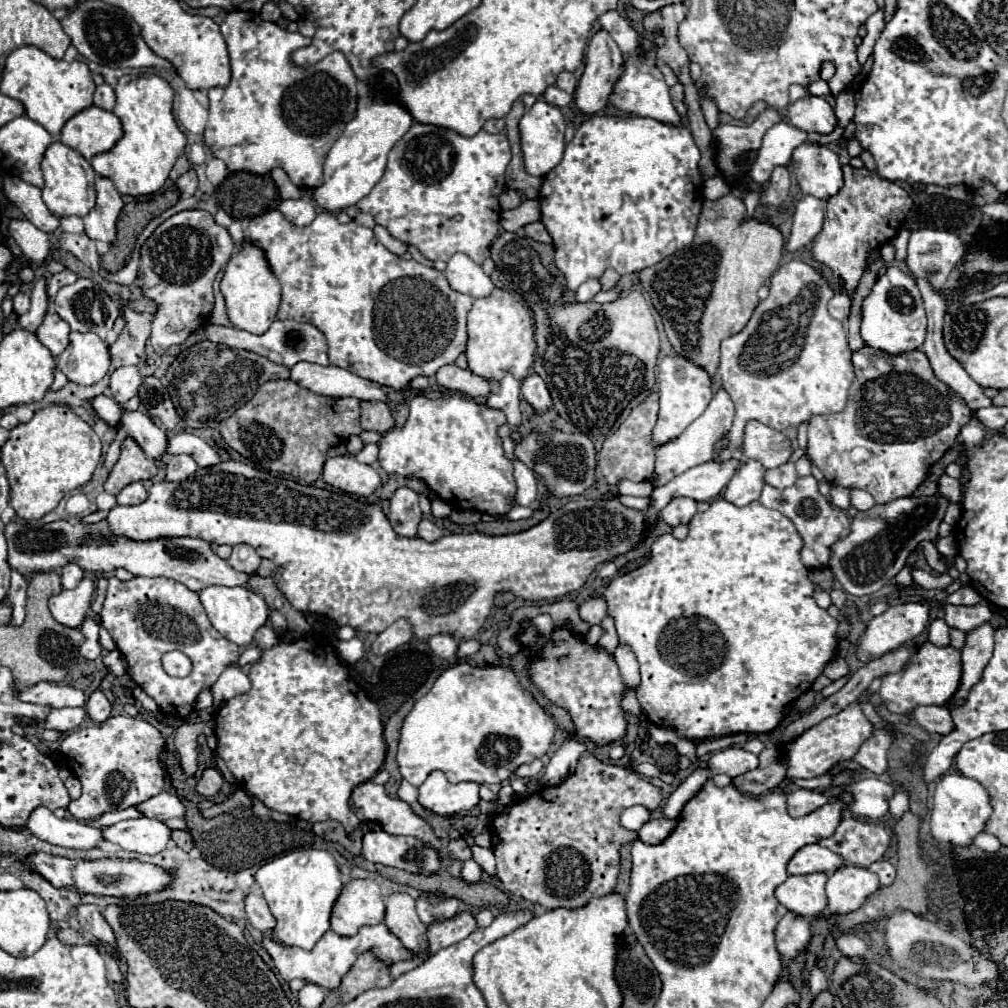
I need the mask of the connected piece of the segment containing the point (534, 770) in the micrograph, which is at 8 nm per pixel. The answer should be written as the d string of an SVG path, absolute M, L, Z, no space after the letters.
M533 760L531 764L523 764L523 766L519 766L515 774L517 774L519 778L533 780L533 778L539 778L541 770L543 770L543 762L541 762L541 760Z

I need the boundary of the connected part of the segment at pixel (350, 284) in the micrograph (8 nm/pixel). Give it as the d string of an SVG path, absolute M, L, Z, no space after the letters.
M271 210L271 212L265 212L263 216L257 216L251 220L249 228L245 230L245 236L247 240L255 240L267 254L267 260L271 264L271 270L275 272L277 280L281 282L283 286L283 296L281 296L281 306L279 306L279 312L277 312L277 318L279 320L299 320L299 322L309 322L313 326L317 326L327 342L329 342L329 362L339 366L339 368L347 368L349 372L355 372L357 376L365 378L365 380L371 380L371 382L377 382L377 384L383 384L383 386L389 386L389 388L395 388L395 390L401 390L405 388L413 378L417 376L435 376L435 372L445 366L445 364L453 364L457 360L457 356L461 352L465 352L467 348L467 326L465 326L465 316L467 312L471 310L471 304L473 304L473 298L471 296L465 296L461 292L455 292L449 284L447 284L447 278L443 272L435 270L435 268L429 268L429 266L423 266L415 260L403 260L399 258L397 254L389 252L381 242L377 242L375 234L371 228L365 228L361 224L357 224L355 220L351 220L349 224L339 224L337 218L331 214L331 212L321 212L309 226L293 226L291 222L287 222L283 218L283 214L279 210Z

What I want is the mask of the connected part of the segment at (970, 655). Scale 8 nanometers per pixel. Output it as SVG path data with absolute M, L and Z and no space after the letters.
M989 624L967 632L967 640L961 650L961 660L963 660L961 686L949 706L957 706L965 700L969 688L981 678L981 672L987 666L991 654L993 654L993 628Z

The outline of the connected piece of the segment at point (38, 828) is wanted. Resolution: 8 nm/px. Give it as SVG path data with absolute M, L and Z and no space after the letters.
M35 808L27 828L41 840L65 848L93 848L103 842L101 830L75 818L57 818L49 808Z

